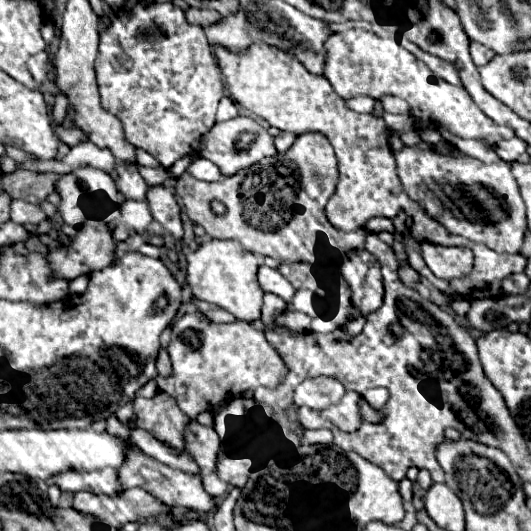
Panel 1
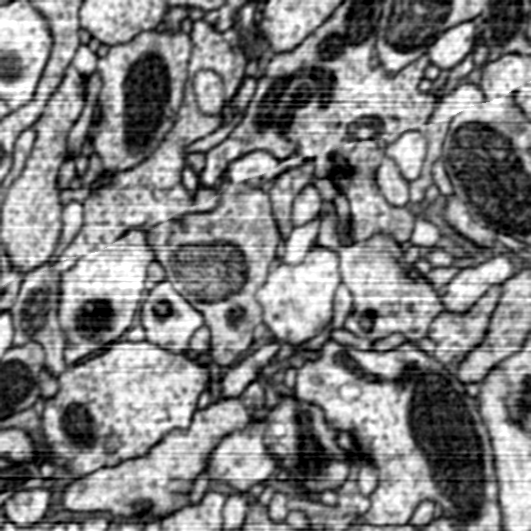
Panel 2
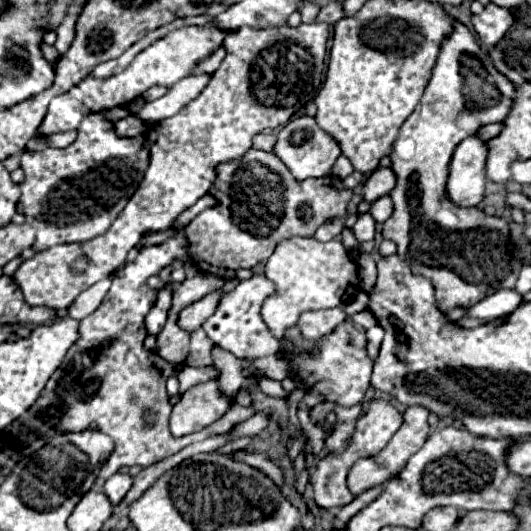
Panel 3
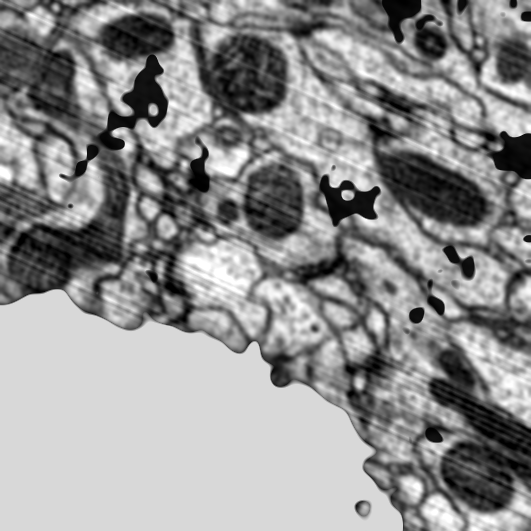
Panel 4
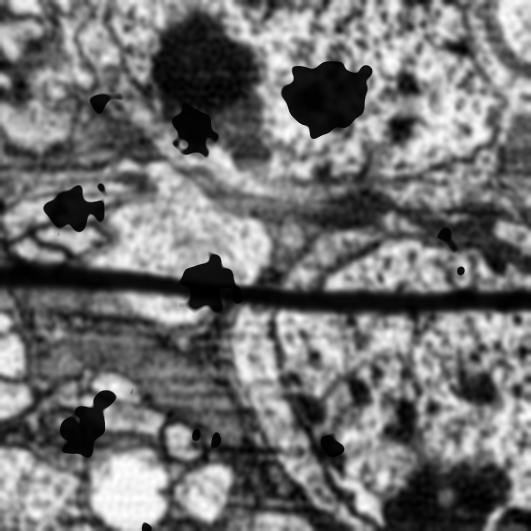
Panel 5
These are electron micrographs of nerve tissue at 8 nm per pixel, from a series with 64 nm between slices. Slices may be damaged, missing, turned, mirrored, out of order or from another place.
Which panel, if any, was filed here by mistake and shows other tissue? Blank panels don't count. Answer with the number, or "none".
5

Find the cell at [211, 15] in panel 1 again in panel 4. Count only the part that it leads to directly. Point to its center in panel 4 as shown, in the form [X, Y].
[170, 0]

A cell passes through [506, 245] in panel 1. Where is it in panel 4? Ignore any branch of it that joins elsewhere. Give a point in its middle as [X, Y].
[458, 195]

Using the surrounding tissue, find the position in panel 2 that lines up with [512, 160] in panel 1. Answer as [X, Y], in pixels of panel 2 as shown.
[96, 53]

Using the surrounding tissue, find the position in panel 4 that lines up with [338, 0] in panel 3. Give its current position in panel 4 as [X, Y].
[192, 0]

